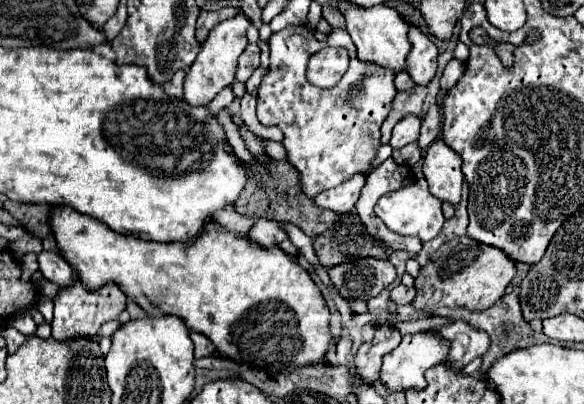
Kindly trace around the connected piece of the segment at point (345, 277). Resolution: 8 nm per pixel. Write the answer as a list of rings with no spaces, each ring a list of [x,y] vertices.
[[[358,258],[346,264],[338,264],[328,270],[334,286],[342,298],[368,300],[380,294],[396,280],[396,268],[388,260]]]

